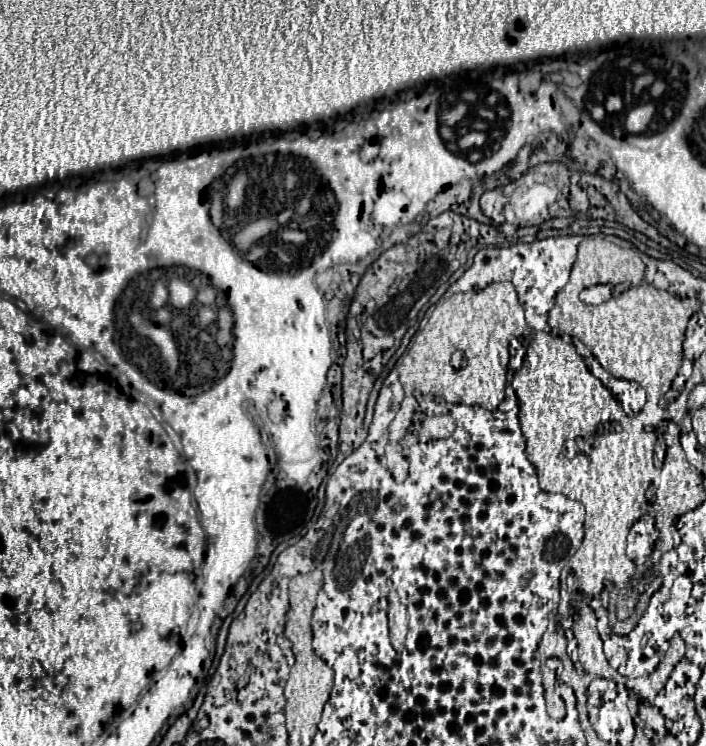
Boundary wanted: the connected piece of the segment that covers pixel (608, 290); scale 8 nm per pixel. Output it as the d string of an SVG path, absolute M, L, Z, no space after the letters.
M610 284L591 286L582 291L580 300L591 305L601 304L613 297L614 290L615 287Z

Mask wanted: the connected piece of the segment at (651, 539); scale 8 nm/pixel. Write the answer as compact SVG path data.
M648 514L643 515L630 528L627 537L627 554L636 566L643 566L649 558L658 538L655 522Z

